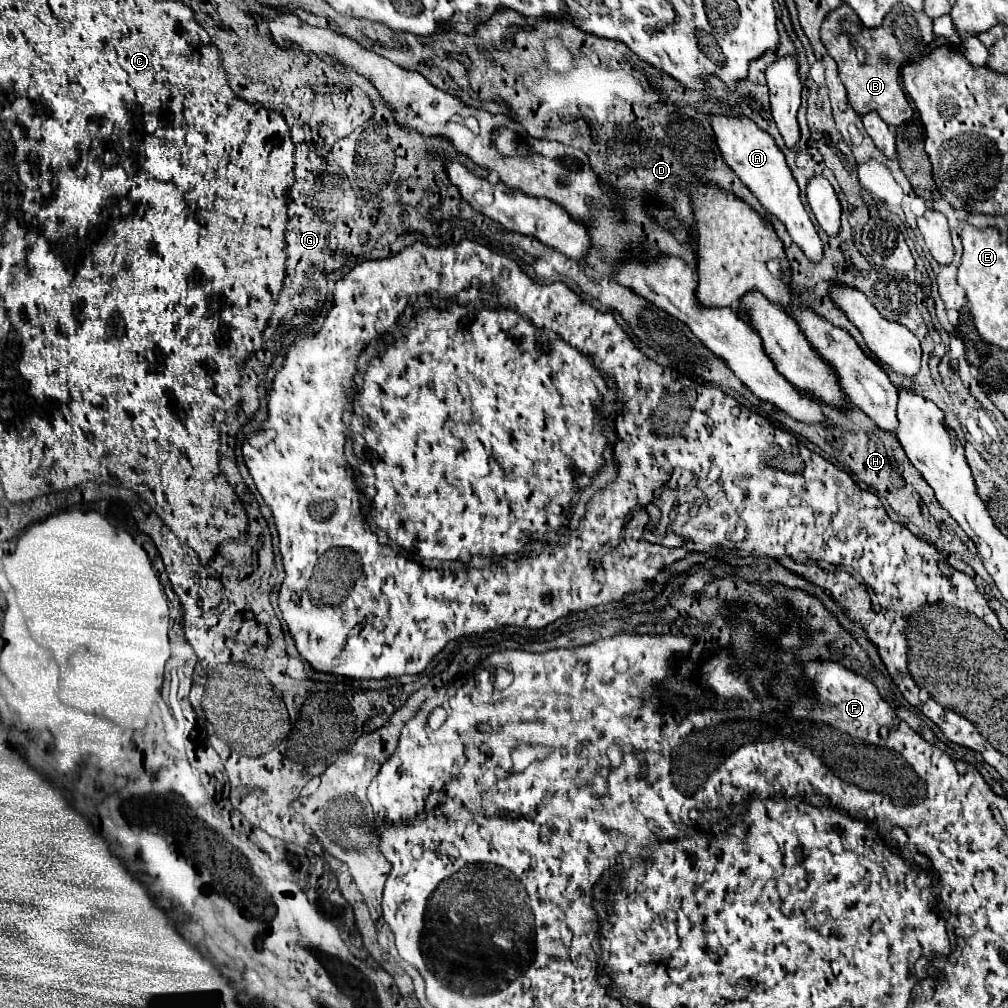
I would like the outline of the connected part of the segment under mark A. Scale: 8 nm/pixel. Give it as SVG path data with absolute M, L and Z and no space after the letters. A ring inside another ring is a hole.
M709 115L711 129L715 135L717 149L723 157L723 161L735 171L735 175L753 191L753 195L761 201L761 205L779 217L783 225L787 227L791 239L803 249L803 253L811 261L821 261L823 247L821 239L809 219L809 213L805 211L801 199L799 199L799 187L797 181L791 175L791 169L785 163L785 155L775 145L775 139L759 129L749 117L727 117L727 115Z

